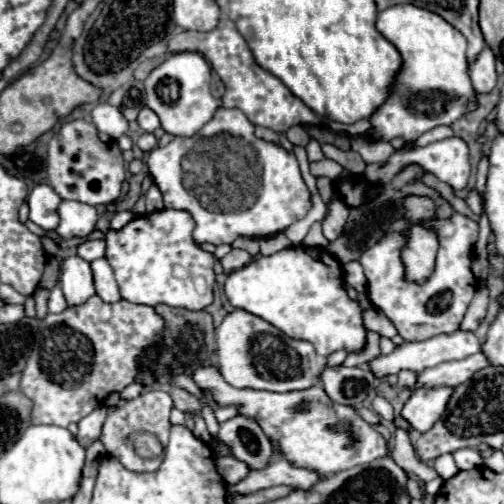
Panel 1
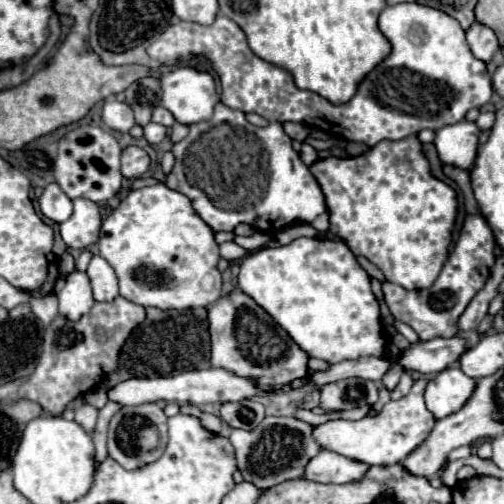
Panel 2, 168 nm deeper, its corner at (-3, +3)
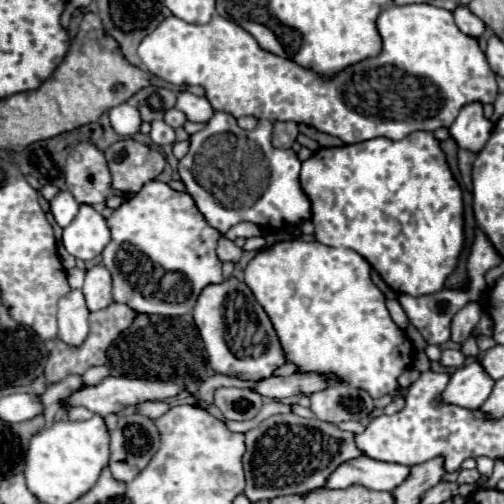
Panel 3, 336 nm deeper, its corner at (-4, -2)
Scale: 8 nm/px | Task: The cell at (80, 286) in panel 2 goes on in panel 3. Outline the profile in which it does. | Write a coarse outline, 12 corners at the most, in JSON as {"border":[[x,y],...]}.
{"border":[[80,289],[58,303],[58,337],[80,345],[88,315]]}

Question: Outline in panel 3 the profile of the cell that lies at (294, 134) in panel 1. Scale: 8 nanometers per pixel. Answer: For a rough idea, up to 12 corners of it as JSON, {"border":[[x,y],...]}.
{"border":[[274,123],[272,143],[292,147],[298,137],[296,123]]}

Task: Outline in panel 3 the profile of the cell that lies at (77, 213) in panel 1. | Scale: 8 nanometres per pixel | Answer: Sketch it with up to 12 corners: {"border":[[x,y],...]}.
{"border":[[80,205],[64,229],[64,247],[88,261],[110,241],[106,219]]}

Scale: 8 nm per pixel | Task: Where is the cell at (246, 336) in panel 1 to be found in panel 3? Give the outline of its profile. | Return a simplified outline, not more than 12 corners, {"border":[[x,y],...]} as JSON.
{"border":[[234,277],[194,307],[216,373],[258,381],[288,363]]}

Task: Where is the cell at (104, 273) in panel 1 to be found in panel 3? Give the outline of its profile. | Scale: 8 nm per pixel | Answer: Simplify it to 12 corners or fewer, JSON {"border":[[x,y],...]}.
{"border":[[102,265],[86,271],[84,297],[90,311],[114,303],[112,277]]}

